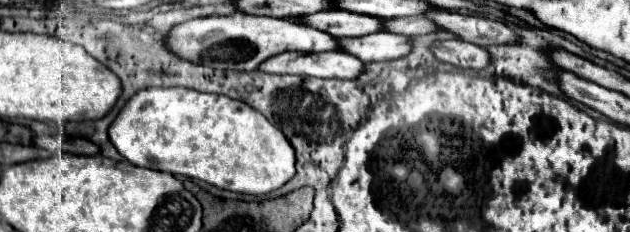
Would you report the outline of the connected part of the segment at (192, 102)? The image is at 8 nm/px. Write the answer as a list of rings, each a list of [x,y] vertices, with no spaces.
[[[153,87],[137,91],[137,95],[133,95],[121,107],[115,121],[111,123],[109,141],[115,145],[115,149],[121,153],[125,161],[137,167],[149,167],[173,175],[201,179],[219,189],[245,195],[271,193],[295,175],[293,147],[277,127],[273,127],[265,117],[261,117],[259,111],[245,105],[243,101],[235,101],[225,95],[199,93],[185,87]]]

